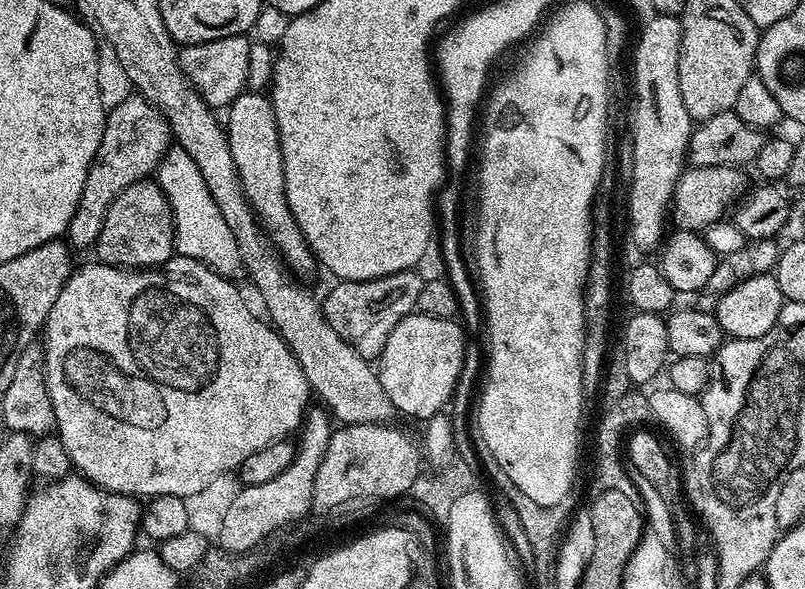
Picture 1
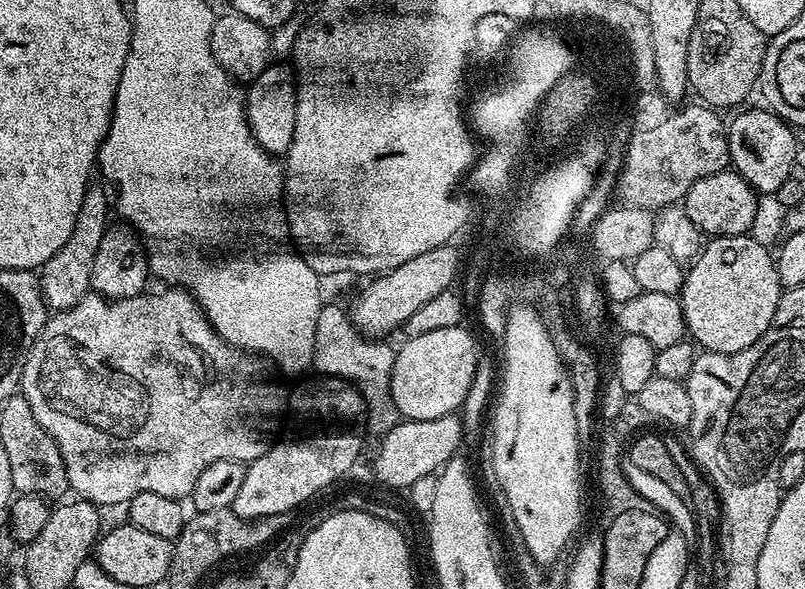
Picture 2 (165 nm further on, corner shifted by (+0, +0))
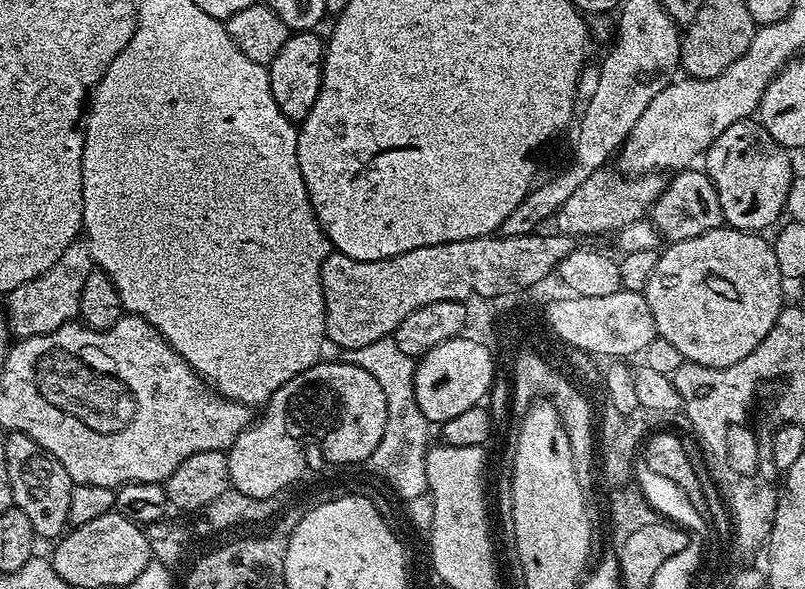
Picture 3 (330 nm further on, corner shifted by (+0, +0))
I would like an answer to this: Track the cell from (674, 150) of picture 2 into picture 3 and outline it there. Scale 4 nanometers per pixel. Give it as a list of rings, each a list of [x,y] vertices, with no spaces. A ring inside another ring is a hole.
[[[605,166],[590,174],[590,178],[586,178],[586,182],[582,182],[582,186],[578,186],[578,190],[574,190],[566,202],[562,202],[554,217],[555,231],[559,235],[579,238],[602,232],[616,234],[621,228],[643,220],[651,213],[652,204],[664,192],[665,177],[660,174],[615,176],[610,169]]]

